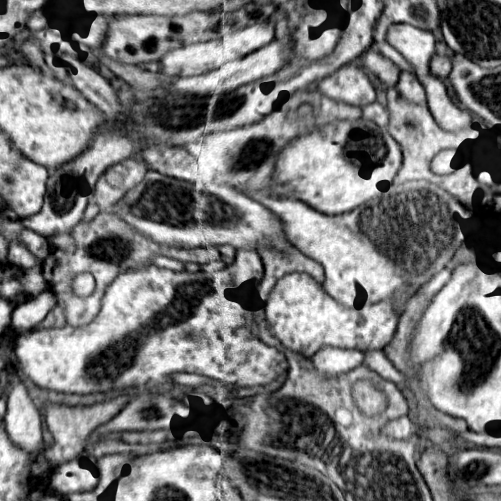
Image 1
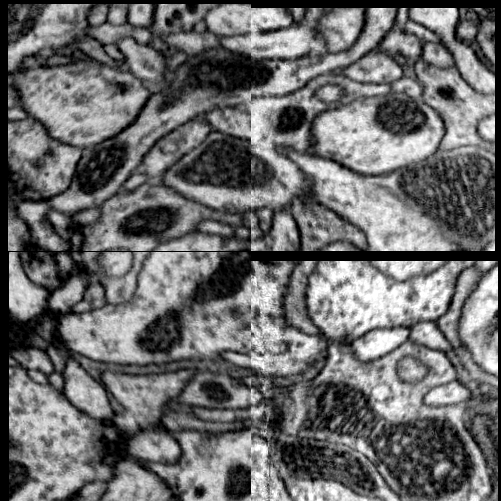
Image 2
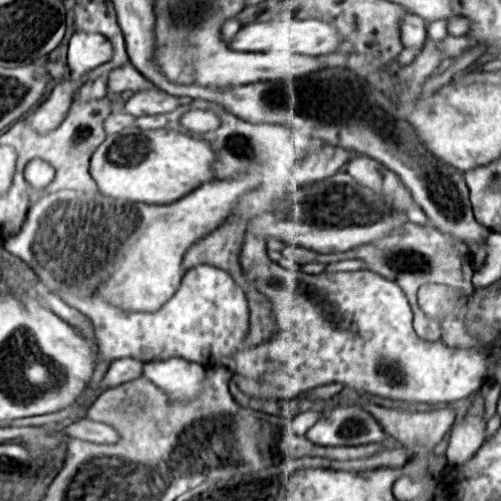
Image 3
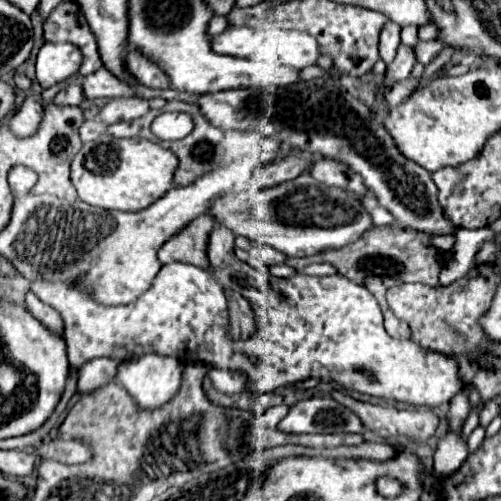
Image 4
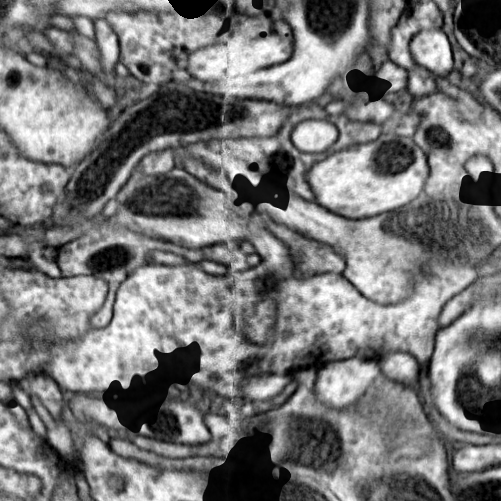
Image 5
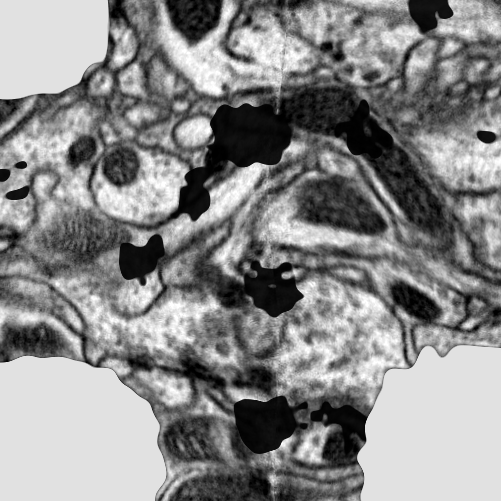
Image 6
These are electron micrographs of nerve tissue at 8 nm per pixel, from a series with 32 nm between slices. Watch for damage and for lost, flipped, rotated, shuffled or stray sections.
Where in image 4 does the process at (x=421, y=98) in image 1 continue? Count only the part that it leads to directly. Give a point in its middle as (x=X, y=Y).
(x=72, y=95)

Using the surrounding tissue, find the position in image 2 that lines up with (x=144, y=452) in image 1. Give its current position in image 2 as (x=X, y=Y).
(x=218, y=431)

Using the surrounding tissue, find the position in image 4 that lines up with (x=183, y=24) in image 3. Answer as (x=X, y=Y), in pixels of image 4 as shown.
(x=162, y=22)

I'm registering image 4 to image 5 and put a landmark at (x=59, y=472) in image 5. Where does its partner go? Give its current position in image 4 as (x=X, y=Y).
(x=451, y=492)

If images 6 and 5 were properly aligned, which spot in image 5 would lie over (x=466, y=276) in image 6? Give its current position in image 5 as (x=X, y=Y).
(x=59, y=229)

